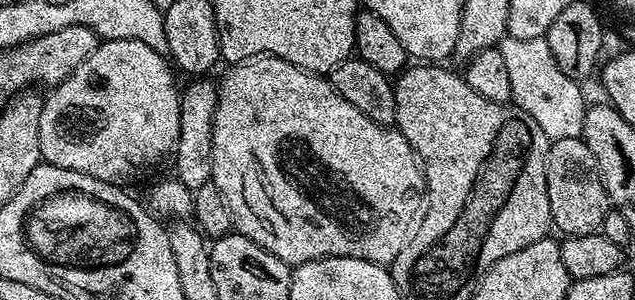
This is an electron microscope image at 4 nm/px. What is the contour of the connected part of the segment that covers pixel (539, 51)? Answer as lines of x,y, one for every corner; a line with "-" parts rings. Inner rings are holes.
506,35
499,47
509,72
512,103
531,114
539,130
543,130
551,142
581,136
587,107
587,99
581,93
582,85
559,68
559,62
555,62
555,54
551,54
551,46
547,46
545,37
515,38

